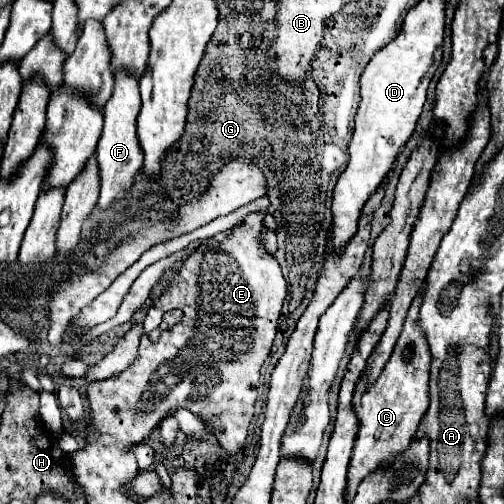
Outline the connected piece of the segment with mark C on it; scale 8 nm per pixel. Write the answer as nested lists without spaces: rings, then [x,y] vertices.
[[[424,285],[420,287],[418,295],[414,297],[414,301],[408,309],[408,317],[406,317],[402,335],[392,351],[388,365],[384,367],[384,373],[380,373],[380,377],[372,383],[368,383],[362,375],[360,381],[356,383],[354,411],[356,411],[356,417],[360,419],[360,431],[354,441],[352,461],[348,467],[348,489],[346,489],[348,503],[352,501],[360,481],[368,473],[372,473],[372,469],[380,467],[386,459],[402,453],[410,445],[410,441],[418,429],[418,421],[422,419],[422,415],[426,413],[426,409],[430,405],[428,381],[430,381],[430,359],[432,357],[428,353],[426,333],[418,325],[418,311],[420,311],[422,299],[424,299]]]

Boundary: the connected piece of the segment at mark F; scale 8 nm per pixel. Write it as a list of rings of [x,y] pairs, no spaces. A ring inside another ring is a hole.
[[[120,69],[116,73],[112,97],[108,99],[108,105],[104,105],[104,131],[96,147],[96,155],[100,163],[100,199],[98,199],[100,209],[108,209],[114,201],[122,199],[128,193],[134,175],[142,167],[144,153],[140,149],[140,141],[136,133],[138,111],[140,111],[138,81],[130,69]]]

